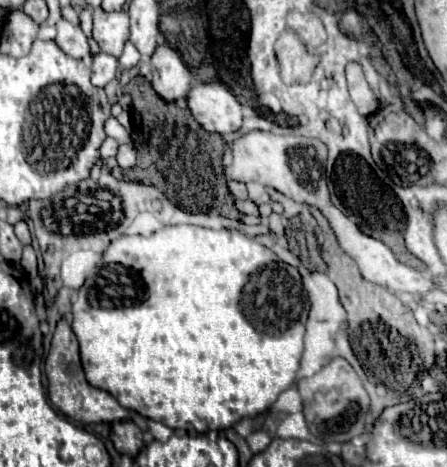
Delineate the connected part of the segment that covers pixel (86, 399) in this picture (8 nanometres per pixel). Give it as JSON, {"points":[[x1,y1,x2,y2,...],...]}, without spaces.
{"points":[[60,328,56,330,52,338,52,348,46,358,46,376,48,376,48,396,50,402,68,418,82,422,82,424,100,424,100,422,120,422,128,418,128,410,122,408,114,396,110,396,104,390,92,388,86,378,84,370,80,364,80,354,78,354,78,342,76,336,70,328]]}

